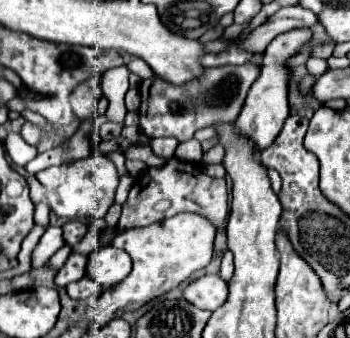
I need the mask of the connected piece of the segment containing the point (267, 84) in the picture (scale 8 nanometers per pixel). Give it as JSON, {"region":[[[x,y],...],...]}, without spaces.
{"region":[[[298,28],[298,30],[290,30],[284,34],[278,34],[270,46],[264,52],[264,62],[260,68],[260,76],[258,80],[252,84],[248,98],[244,102],[244,108],[240,112],[240,116],[236,118],[236,128],[250,136],[256,142],[258,150],[264,150],[268,146],[270,140],[274,140],[278,136],[278,132],[282,130],[284,120],[290,114],[290,104],[288,104],[288,80],[292,70],[288,68],[288,60],[292,56],[296,56],[300,52],[300,48],[304,44],[308,44],[312,40],[312,32],[308,28]]]}

